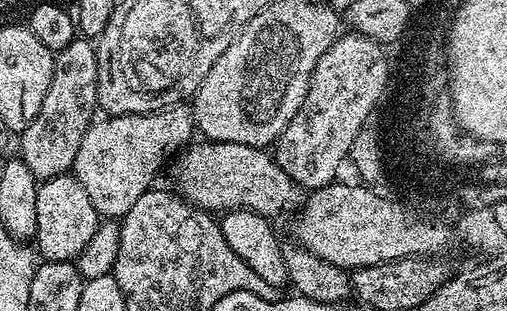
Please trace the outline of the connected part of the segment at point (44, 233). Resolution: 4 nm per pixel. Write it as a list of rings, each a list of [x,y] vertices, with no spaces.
[[[74,173],[42,179],[37,186],[37,232],[34,241],[39,242],[38,253],[48,262],[74,262],[81,248],[89,244],[93,232],[97,232],[100,224],[97,208],[93,208],[93,200],[81,188]]]

